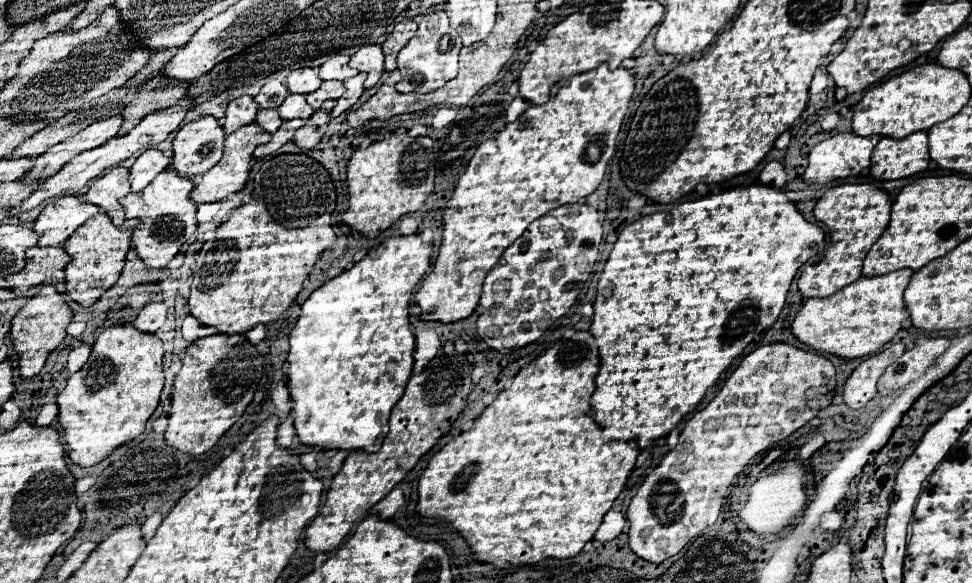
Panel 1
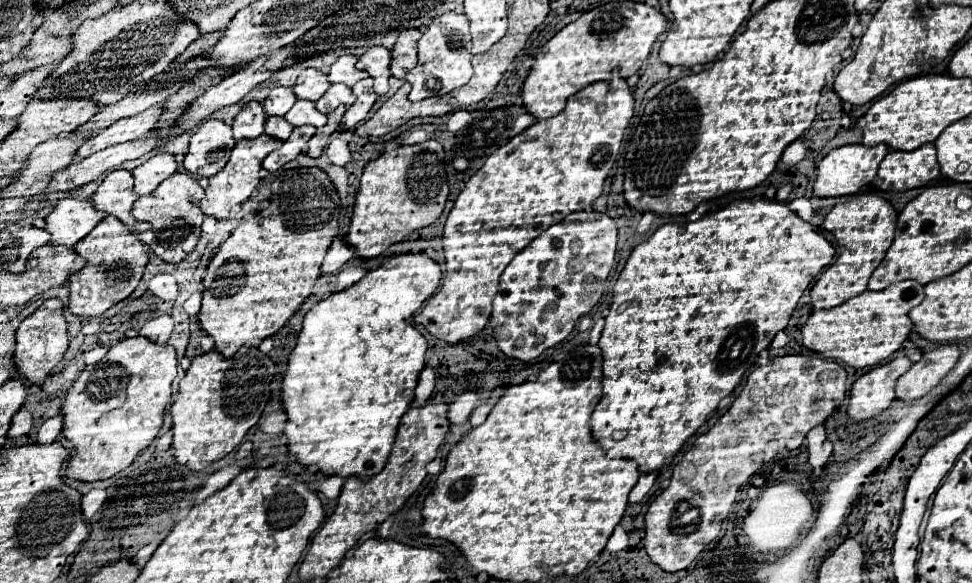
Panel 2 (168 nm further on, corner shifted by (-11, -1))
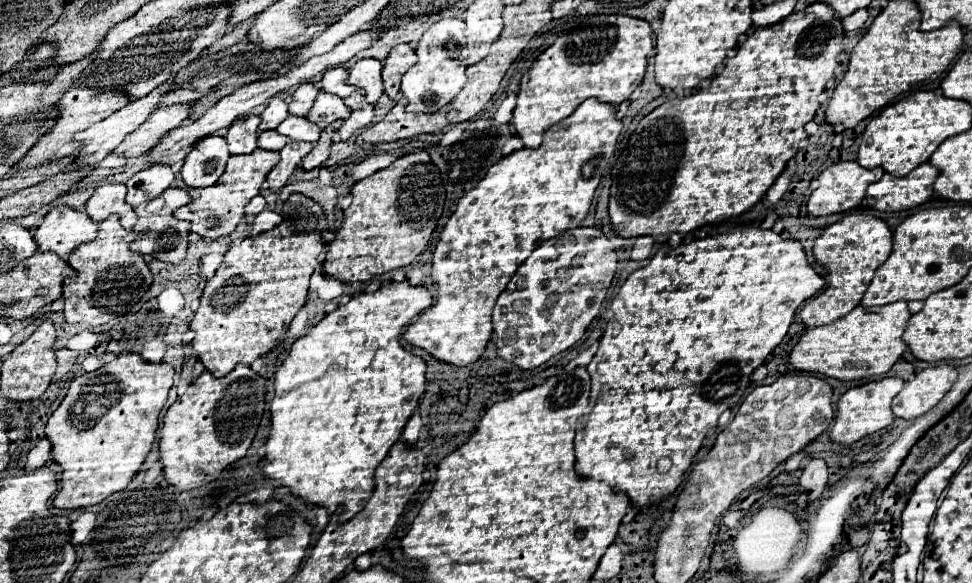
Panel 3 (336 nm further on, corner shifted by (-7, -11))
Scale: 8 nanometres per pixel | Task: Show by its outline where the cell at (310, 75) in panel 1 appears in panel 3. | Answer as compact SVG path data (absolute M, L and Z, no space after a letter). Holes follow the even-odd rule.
M302 83L290 97L290 103L288 103L290 113L298 117L306 117L316 101L316 95L318 95L318 89L314 83Z

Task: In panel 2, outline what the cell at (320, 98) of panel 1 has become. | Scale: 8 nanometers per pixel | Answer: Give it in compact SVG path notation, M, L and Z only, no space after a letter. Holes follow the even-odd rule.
M330 85L330 89L316 103L316 109L320 113L330 113L338 105L352 105L354 101L356 101L356 97L350 91L350 87L346 87L346 85Z

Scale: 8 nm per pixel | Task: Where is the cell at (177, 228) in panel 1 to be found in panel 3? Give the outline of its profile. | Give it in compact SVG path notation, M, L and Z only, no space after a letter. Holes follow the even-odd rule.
M170 187L166 189L160 197L156 197L154 201L148 201L148 203L142 203L138 205L134 211L138 215L138 221L134 225L134 231L136 233L142 233L138 235L136 241L132 241L130 249L132 251L138 251L138 253L148 253L152 257L156 257L158 261L164 261L164 263L180 263L186 259L186 251L188 251L188 235L190 235L190 223L186 221L180 221L174 217L174 211L186 203L190 203L192 197L188 195L186 189L176 189L176 187Z

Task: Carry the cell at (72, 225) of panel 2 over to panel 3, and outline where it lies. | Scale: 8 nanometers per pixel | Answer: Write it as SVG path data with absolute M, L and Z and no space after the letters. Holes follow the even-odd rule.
M54 207L40 227L36 229L36 243L40 251L52 251L62 259L80 247L82 243L94 241L98 235L98 225L84 213L72 207Z

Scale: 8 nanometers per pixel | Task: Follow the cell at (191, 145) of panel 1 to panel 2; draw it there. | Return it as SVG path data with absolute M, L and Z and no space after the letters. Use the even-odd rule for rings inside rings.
M208 119L190 137L190 149L182 165L192 175L212 177L228 163L234 145L236 141L232 137L232 129L226 123Z

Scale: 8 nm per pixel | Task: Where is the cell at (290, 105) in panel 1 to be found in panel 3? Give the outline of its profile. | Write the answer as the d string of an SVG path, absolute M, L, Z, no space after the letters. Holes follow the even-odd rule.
M288 115L276 129L278 133L290 137L292 141L316 141L320 137L320 129L310 123L306 117L298 117L298 115Z

